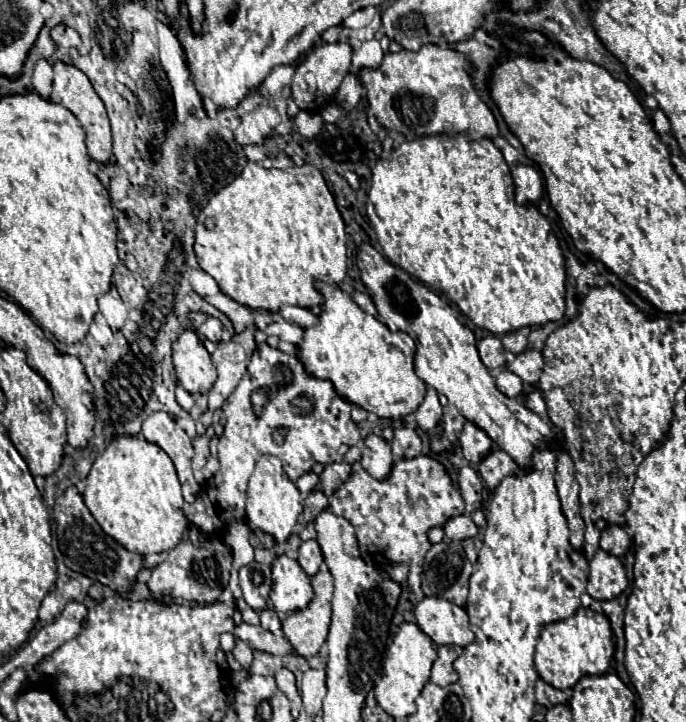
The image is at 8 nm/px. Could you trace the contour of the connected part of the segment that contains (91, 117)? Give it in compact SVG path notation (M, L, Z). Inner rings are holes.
M55 62L53 66L55 70L55 82L53 82L53 92L51 92L51 100L65 106L67 110L71 110L77 120L81 122L81 126L85 128L87 134L87 154L93 162L97 164L107 164L113 156L113 140L111 140L111 128L109 128L109 118L105 112L103 102L99 100L99 96L95 94L91 82L73 66L63 64L63 62Z

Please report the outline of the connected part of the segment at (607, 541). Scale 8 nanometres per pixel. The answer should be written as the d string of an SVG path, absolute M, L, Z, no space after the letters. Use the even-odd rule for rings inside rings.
M613 524L601 534L599 546L601 546L601 550L611 552L613 556L621 556L627 550L627 544L629 544L629 536L627 536L625 528L619 524Z

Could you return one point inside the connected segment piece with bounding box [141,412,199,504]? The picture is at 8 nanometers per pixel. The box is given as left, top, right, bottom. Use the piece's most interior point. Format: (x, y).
(160, 428)

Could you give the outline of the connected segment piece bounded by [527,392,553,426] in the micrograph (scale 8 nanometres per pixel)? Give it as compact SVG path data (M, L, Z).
M529 392L529 396L527 396L527 408L531 408L533 412L537 412L549 426L553 426L551 420L549 420L549 416L547 416L547 406L543 402L543 396L539 392Z

